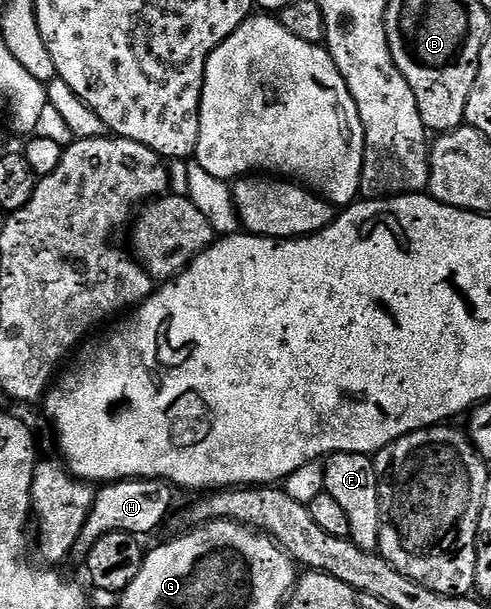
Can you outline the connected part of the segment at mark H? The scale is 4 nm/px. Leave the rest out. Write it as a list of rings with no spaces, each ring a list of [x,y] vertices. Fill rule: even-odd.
[[[119,480],[98,487],[91,514],[83,526],[83,534],[79,534],[76,551],[89,553],[104,535],[115,531],[130,532],[131,535],[145,538],[148,532],[155,531],[168,518],[173,508],[173,495],[174,489],[163,480]]]

